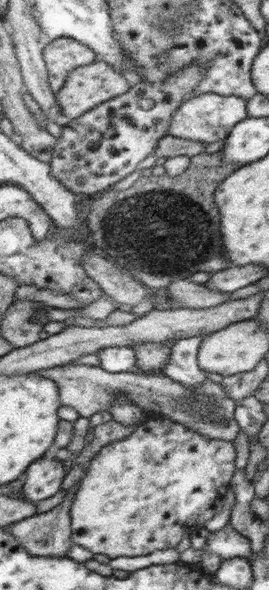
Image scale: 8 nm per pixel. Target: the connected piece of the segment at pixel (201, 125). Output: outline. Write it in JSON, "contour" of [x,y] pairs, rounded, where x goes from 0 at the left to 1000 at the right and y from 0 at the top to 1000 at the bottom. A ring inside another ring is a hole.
{"contour":[[[803,158],[710,161],[703,168],[654,181],[658,188],[643,193],[621,225],[673,236],[743,239],[762,244],[799,242],[799,239],[829,237],[866,214],[914,202],[914,176],[911,166],[877,161],[818,163]]]}

